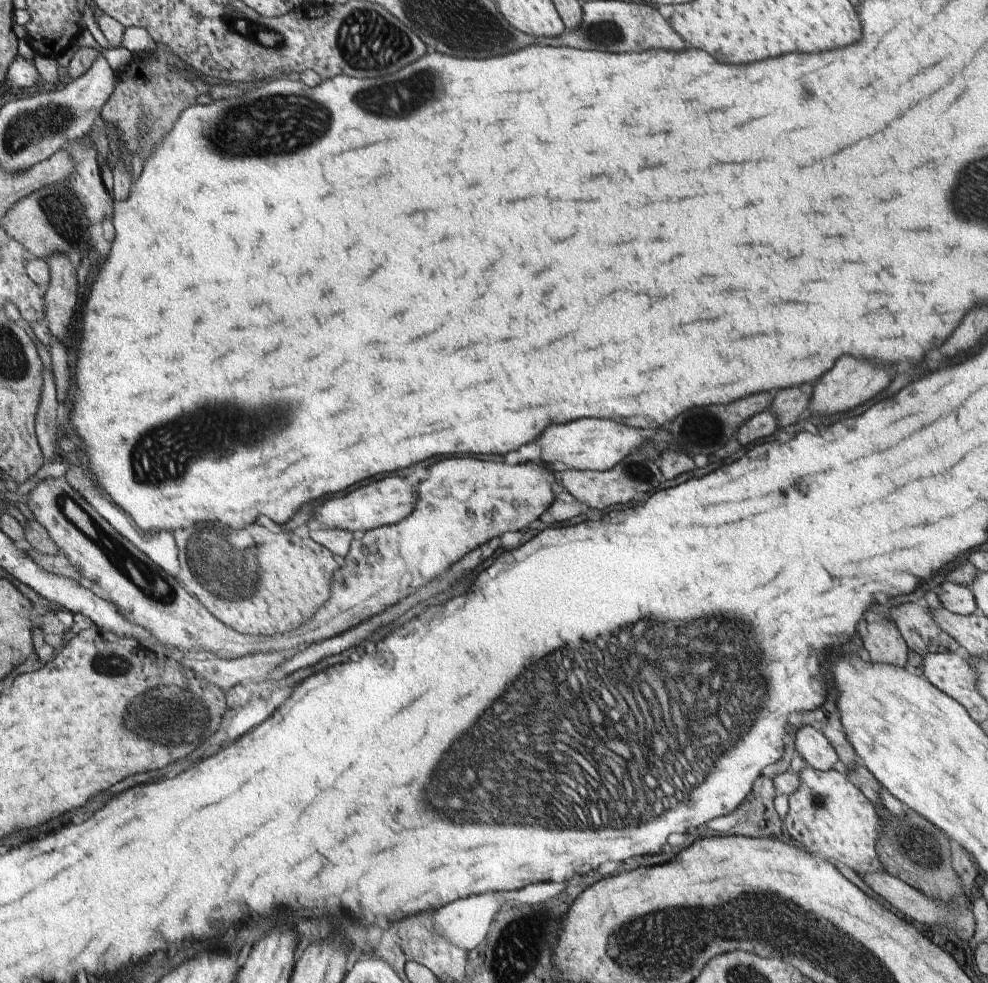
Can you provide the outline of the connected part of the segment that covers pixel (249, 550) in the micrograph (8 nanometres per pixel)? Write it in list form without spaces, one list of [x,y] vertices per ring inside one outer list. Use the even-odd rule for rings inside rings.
[[[252,524],[246,530],[236,530],[236,526],[192,526],[192,528],[184,528],[184,530],[176,530],[174,538],[176,538],[176,545],[178,546],[179,580],[186,586],[187,590],[192,591],[198,597],[199,602],[206,606],[211,614],[214,614],[226,626],[239,631],[240,634],[275,636],[288,632],[288,630],[294,630],[298,626],[303,626],[304,622],[308,622],[314,616],[316,610],[319,610],[320,606],[323,606],[324,602],[327,602],[328,598],[331,597],[330,576],[336,570],[338,562],[334,560],[334,556],[332,556],[332,552],[328,548],[316,544],[314,540],[310,540],[306,535],[300,536],[300,531],[293,531],[292,534],[290,532],[272,534],[272,532],[268,532],[266,528],[262,528],[258,524]]]

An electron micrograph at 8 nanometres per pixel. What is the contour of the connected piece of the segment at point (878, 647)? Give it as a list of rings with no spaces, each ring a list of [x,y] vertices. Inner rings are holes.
[[[890,621],[888,626],[874,622],[868,624],[868,636],[863,638],[864,647],[870,653],[871,663],[908,667],[908,649],[902,634]]]

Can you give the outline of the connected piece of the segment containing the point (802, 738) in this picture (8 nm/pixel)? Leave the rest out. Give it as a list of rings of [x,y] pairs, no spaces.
[[[818,725],[803,726],[791,731],[796,751],[814,770],[828,771],[839,767],[839,757]]]

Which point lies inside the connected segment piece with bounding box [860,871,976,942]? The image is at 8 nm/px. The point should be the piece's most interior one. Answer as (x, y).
(911, 902)

